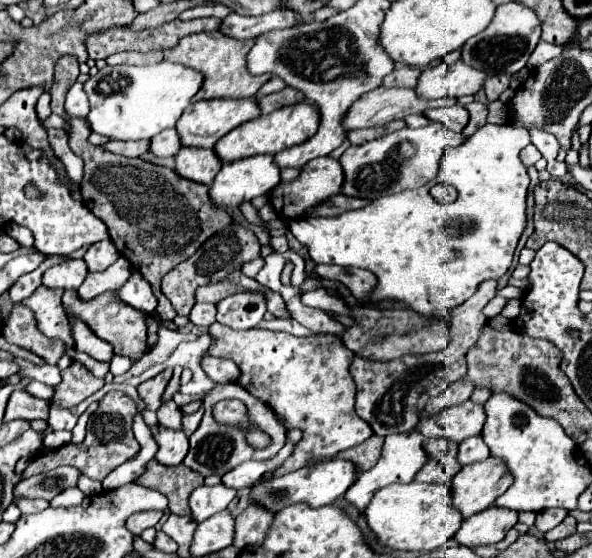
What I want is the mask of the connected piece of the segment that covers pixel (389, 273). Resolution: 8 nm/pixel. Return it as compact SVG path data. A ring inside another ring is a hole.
M486 124L482 126L476 134L472 134L464 144L456 146L456 148L446 148L444 150L444 156L440 160L440 172L438 176L426 184L426 186L420 186L416 190L404 190L400 194L392 194L392 196L380 196L380 198L374 198L370 204L366 204L364 208L358 208L358 210L352 210L352 212L344 212L340 216L332 216L332 218L300 218L300 220L294 220L290 224L290 232L310 250L310 258L316 262L316 264L338 264L338 266L354 266L354 268L366 268L370 272L376 274L378 278L378 286L376 290L372 292L370 300L378 302L378 300L402 300L408 304L408 308L424 314L424 316L438 316L442 322L432 322L432 326L424 328L422 332L412 332L408 336L388 336L388 338L382 338L380 342L368 346L362 356L364 358L372 358L372 360L392 360L392 358L398 358L398 356L404 356L408 352L436 352L440 348L444 348L448 344L448 326L446 326L446 320L448 320L448 312L450 308L462 304L464 300L468 300L468 296L472 296L472 292L476 292L478 284L482 280L488 280L488 278L494 278L498 280L512 264L512 256L514 256L514 250L516 250L516 244L522 236L522 230L526 226L526 192L528 192L528 184L530 184L530 178L528 178L528 172L526 172L526 166L520 162L518 158L518 152L530 144L530 132L526 128L512 128L510 124ZM438 182L444 182L444 184L452 184L456 190L458 190L458 198L452 202L452 204L438 204L432 196L430 196L430 188ZM454 250L460 250L462 254L460 256L454 256Z

